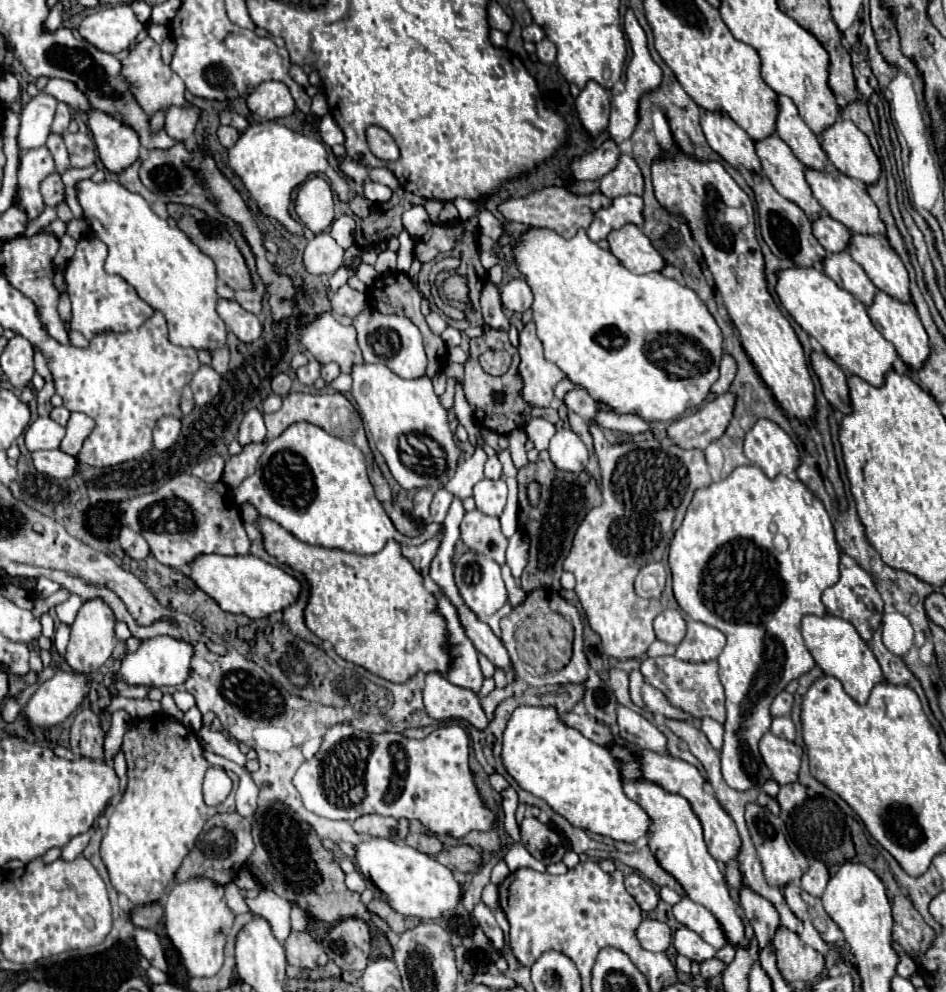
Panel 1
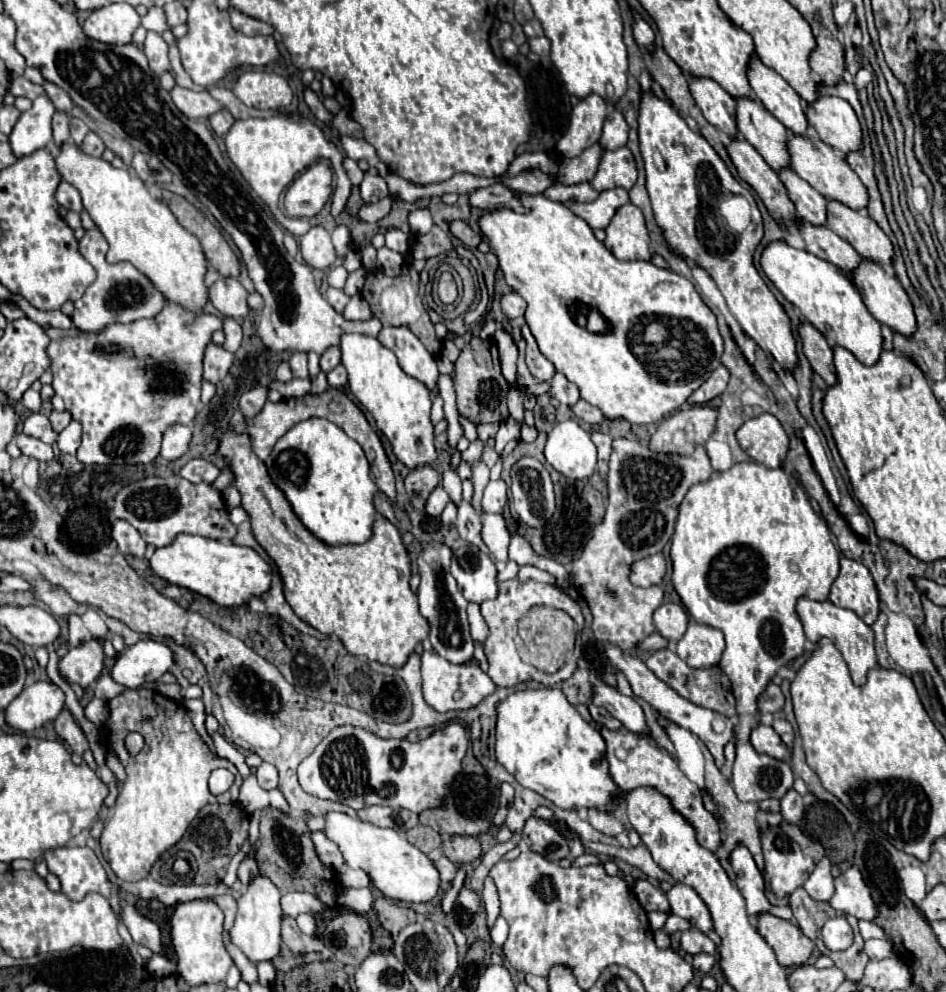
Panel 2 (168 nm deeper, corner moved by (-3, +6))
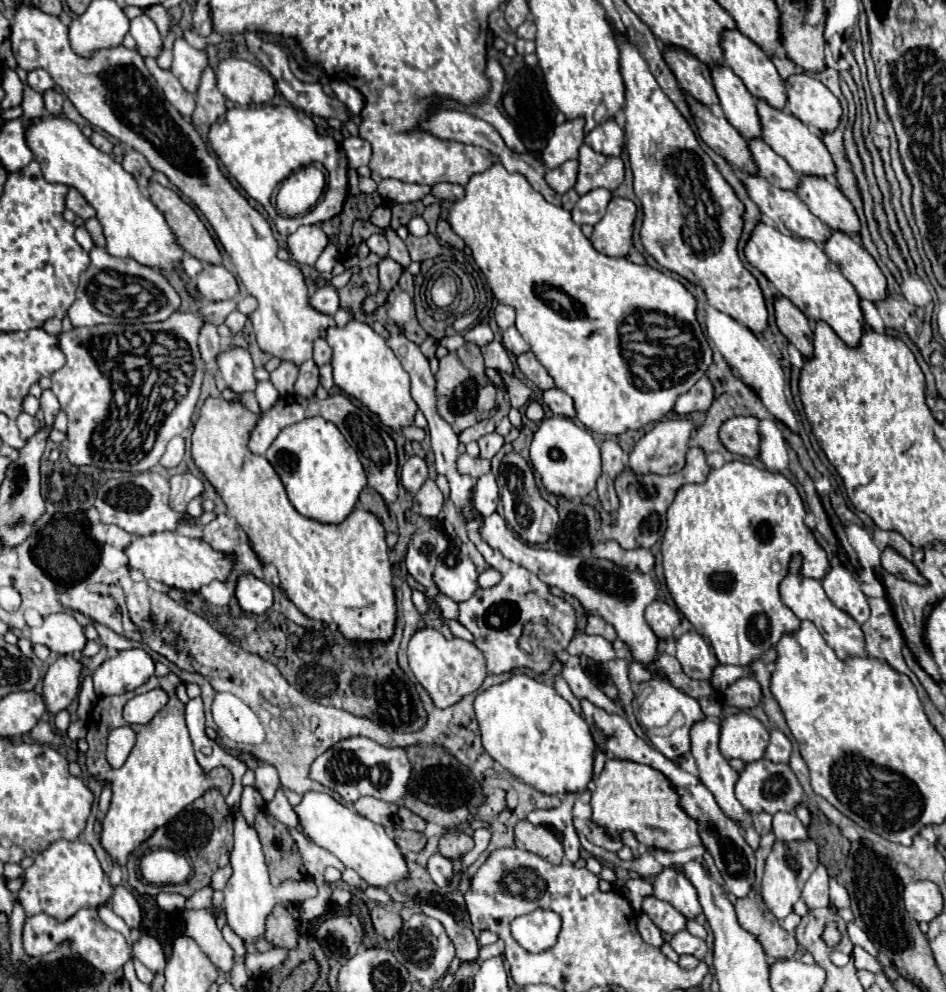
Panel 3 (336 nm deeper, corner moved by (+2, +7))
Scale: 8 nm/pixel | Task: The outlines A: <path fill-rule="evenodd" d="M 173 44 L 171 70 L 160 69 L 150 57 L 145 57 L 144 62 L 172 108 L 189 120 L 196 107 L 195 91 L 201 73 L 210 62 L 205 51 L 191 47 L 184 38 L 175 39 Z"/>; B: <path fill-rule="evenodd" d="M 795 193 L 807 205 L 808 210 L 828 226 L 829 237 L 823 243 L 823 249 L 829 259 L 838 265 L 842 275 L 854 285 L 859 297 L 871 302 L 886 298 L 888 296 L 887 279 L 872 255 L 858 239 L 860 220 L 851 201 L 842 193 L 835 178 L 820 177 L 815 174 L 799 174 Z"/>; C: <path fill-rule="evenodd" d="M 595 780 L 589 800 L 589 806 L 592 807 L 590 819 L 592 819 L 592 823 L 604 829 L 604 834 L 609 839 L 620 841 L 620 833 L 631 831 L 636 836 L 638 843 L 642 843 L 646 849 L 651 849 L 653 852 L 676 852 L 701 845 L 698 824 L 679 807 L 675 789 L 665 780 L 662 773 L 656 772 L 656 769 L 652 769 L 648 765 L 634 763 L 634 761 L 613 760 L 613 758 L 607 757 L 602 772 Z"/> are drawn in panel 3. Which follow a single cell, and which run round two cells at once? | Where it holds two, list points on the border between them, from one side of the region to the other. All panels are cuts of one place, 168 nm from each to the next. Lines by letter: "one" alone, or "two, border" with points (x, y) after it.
A: two, border (171, 70), (176, 79), (189, 92), (194, 93)
B: two, border (829, 230), (841, 229), (857, 237)
C: one

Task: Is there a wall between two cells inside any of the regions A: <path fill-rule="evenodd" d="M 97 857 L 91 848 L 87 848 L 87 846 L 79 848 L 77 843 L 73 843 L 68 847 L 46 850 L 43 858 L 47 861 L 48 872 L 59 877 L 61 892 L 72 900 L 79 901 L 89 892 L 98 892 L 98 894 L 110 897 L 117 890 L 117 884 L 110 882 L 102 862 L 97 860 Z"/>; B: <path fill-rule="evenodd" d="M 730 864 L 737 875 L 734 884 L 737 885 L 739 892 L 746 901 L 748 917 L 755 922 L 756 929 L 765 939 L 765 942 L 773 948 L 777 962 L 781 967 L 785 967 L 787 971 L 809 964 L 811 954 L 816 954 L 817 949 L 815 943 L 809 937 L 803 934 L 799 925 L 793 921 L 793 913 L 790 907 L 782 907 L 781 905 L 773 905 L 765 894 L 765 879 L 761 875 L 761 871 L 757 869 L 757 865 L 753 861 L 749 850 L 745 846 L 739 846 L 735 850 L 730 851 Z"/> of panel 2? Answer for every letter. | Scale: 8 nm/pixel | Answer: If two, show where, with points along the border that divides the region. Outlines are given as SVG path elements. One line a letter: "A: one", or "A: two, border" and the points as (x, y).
A: one
B: two, border (753, 920), (762, 913), (769, 913), (792, 920)

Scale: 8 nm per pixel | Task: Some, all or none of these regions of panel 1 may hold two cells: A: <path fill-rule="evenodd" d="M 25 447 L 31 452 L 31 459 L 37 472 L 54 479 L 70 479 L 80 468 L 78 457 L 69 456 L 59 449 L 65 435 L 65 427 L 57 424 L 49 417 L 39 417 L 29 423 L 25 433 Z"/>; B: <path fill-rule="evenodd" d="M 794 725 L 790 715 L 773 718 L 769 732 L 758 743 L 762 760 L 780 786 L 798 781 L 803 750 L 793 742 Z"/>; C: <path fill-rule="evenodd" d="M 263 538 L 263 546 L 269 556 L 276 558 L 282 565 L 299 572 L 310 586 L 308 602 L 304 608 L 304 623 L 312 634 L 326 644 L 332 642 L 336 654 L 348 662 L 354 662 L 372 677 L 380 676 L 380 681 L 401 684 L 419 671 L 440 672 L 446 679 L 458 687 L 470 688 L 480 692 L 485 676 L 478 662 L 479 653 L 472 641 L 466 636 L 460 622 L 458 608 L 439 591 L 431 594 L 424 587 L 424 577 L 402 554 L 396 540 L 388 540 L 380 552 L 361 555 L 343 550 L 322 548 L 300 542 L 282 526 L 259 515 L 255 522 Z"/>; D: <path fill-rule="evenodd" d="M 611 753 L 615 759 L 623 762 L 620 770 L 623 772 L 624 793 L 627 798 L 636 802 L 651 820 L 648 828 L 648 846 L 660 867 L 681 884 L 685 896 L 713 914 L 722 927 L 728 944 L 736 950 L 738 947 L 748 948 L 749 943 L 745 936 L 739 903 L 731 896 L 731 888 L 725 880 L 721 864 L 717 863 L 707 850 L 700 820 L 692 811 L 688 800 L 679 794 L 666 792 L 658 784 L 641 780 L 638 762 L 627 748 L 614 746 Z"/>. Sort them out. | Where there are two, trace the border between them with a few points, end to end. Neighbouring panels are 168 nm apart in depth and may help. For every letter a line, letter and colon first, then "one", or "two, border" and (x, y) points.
A: two, border (58, 449), (37, 449), (31, 453)
B: two, border (769, 731), (781, 737), (792, 742)
C: two, border (433, 594), (435, 611), (445, 623), (445, 651), (449, 656), (449, 664), (445, 674)
D: one

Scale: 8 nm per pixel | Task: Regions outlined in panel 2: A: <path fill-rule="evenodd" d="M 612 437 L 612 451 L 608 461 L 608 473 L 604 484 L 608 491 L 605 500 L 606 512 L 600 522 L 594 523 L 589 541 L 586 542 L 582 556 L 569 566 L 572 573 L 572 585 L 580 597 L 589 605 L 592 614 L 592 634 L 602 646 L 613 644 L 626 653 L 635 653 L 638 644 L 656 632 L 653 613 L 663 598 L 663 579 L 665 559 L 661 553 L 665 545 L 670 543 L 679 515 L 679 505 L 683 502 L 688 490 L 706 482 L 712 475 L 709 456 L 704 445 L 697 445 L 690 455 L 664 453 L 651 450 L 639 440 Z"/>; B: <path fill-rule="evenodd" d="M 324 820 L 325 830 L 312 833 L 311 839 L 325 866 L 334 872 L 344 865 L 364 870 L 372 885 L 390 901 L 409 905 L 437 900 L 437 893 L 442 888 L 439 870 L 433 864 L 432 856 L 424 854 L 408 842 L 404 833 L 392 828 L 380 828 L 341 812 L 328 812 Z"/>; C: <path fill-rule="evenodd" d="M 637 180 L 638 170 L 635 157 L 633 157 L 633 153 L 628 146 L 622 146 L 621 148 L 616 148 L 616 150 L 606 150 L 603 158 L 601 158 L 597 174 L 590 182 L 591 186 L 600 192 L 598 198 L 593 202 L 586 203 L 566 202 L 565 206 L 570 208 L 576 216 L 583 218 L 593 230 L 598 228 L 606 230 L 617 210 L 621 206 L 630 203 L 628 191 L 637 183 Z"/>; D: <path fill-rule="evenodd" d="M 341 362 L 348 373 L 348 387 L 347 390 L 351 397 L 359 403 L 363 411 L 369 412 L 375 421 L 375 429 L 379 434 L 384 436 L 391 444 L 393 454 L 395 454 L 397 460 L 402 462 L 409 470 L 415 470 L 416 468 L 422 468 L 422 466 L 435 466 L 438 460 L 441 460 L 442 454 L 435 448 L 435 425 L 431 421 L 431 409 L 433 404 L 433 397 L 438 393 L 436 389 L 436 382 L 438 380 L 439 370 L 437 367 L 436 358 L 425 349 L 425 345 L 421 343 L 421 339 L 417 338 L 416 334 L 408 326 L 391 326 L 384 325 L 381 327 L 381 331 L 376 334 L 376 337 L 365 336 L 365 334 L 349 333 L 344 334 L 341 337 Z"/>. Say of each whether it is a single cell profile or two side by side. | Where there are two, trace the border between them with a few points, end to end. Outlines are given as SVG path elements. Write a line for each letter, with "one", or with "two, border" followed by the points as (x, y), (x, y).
A: two, border (660, 552), (646, 555), (637, 560), (631, 566), (628, 578), (640, 587), (662, 586)
B: two, border (324, 831), (338, 847), (346, 864)
C: two, border (627, 191), (623, 187), (617, 186), (604, 189), (600, 193)
D: two, border (376, 336), (376, 339), (395, 356), (398, 365), (406, 373), (422, 381), (435, 393)

